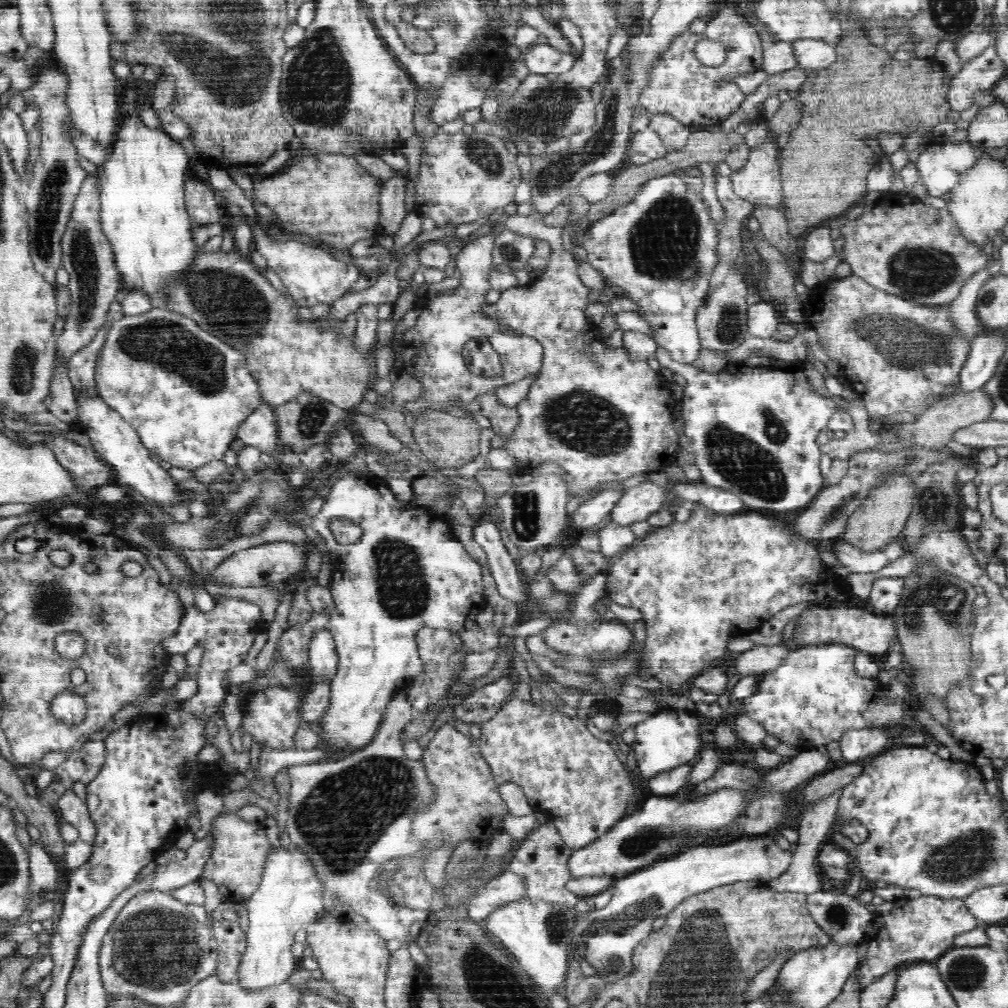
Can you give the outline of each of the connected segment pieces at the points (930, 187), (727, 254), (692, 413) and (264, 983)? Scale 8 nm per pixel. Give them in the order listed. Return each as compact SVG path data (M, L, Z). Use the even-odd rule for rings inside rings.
M970 143L930 145L913 156L922 182L930 196L942 198L957 185L963 172L977 163L980 153Z
M716 174L715 188L717 198L725 212L724 226L717 225L718 237L720 240L717 246L719 264L712 272L710 280L710 290L706 294L706 300L696 312L696 324L700 337L701 348L715 350L726 356L727 352L732 352L746 340L747 330L747 310L746 294L748 294L748 282L742 279L742 273L738 271L741 259L743 258L742 241L738 238L740 224L747 220L755 204L740 198L734 191L730 176Z
M658 348L656 358L661 367L670 368L687 380L681 399L681 414L685 420L684 432L688 437L695 465L708 486L719 487L743 501L747 510L776 510L790 512L810 502L826 487L820 471L821 452L816 437L826 428L828 420L840 410L838 399L828 395L814 394L806 374L802 372L804 362L784 362L768 356L750 356L748 360L734 361L728 370L720 374L700 372L673 360L665 348Z
M280 848L272 854L267 853L258 890L244 900L249 928L247 948L239 965L240 987L248 992L261 991L288 981L289 976L299 968L299 960L291 952L296 932L325 912L323 892L324 884L301 848Z

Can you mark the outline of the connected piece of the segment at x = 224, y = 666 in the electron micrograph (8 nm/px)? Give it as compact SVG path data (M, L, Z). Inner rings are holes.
M224 596L217 603L217 607L210 612L199 610L195 604L185 608L177 631L169 639L164 640L164 648L171 655L181 653L185 655L200 644L204 651L199 664L200 668L195 676L198 683L197 693L181 701L179 708L190 712L196 709L220 707L220 704L224 704L223 701L227 695L226 688L224 688L226 672L244 662L248 650L254 644L254 636L258 632L268 631L268 625L262 620L262 612L258 604L240 600L240 598Z

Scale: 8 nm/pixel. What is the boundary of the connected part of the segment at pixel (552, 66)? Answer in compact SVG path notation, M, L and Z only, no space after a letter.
M540 44L531 46L526 50L522 50L520 60L525 60L528 65L529 72L534 74L562 74L568 72L577 59L572 55L568 55L568 48L556 48L548 44Z

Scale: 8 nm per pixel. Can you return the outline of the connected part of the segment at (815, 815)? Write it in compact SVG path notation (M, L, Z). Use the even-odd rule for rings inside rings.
M836 790L832 796L816 802L814 806L805 809L801 814L802 820L799 820L799 841L792 851L793 857L788 870L774 880L766 881L766 886L776 892L801 892L802 894L812 894L821 890L822 885L826 884L820 872L817 862L817 856L824 843L829 841L830 833L837 814L839 798L842 796L842 790Z

